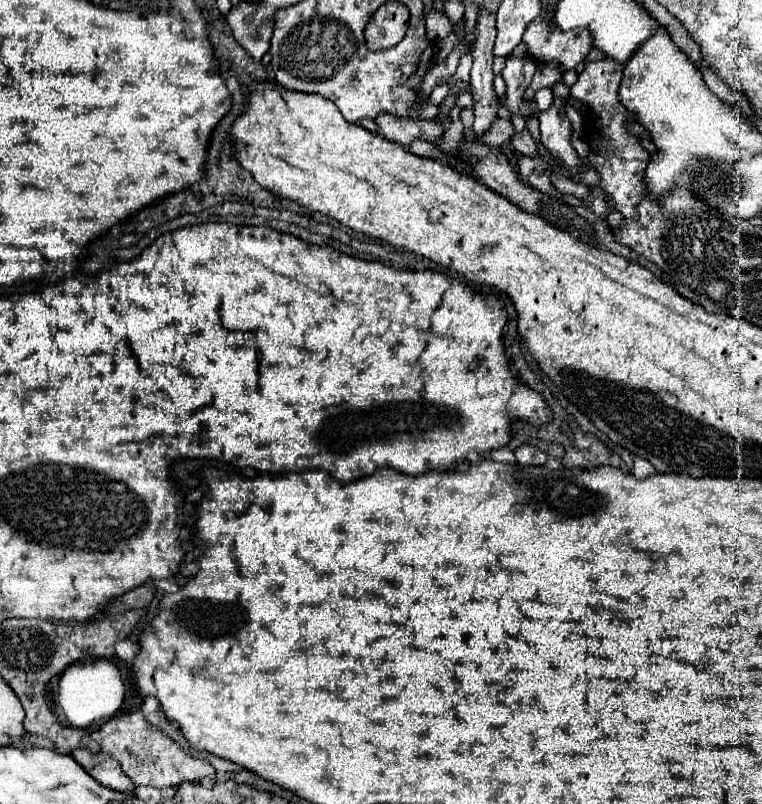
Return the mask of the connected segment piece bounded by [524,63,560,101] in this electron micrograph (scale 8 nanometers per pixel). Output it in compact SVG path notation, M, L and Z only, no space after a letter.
M554 63L542 65L542 67L536 71L534 79L532 79L530 86L524 94L524 99L531 101L536 89L540 89L540 87L552 87L554 83L558 83L558 79L560 79L560 69L558 69L558 65L554 65Z

